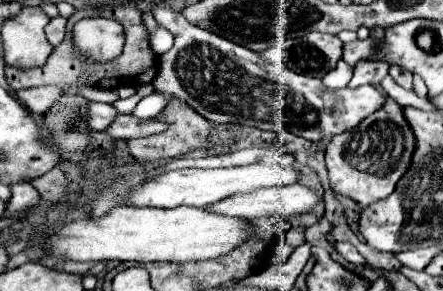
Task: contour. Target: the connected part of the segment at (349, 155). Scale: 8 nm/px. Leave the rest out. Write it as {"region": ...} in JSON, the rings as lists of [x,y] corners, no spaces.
{"region":[[[387,98],[385,104],[361,120],[359,126],[333,136],[327,144],[325,164],[329,172],[329,186],[335,194],[347,196],[359,206],[367,208],[369,204],[387,198],[395,190],[397,180],[411,162],[413,148],[415,140],[411,136],[411,128],[407,128],[403,120],[401,106]]]}

